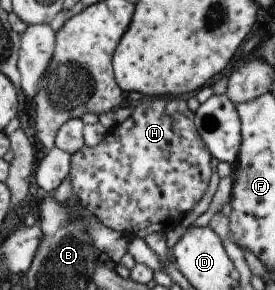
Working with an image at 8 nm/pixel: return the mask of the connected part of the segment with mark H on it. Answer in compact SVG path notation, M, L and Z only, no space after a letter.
M144 96L140 101L132 104L129 118L116 126L111 127L105 136L103 136L103 140L101 140L99 144L93 147L84 145L69 156L69 171L67 178L69 178L69 184L71 184L71 194L79 200L79 204L81 204L83 208L87 208L87 210L91 212L96 221L103 224L106 228L120 233L129 240L134 237L143 239L148 234L154 232L166 234L168 231L172 230L175 225L179 224L182 217L193 208L193 205L199 202L207 189L211 174L211 156L206 150L199 134L197 134L197 130L193 124L194 114L189 111L189 108L187 108L185 103L185 98L182 97L175 98L174 100L171 98L151 98Z

